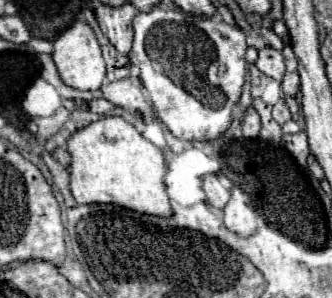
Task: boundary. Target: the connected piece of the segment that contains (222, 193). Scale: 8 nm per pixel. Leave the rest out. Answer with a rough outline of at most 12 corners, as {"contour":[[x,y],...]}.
{"contour":[[214,174],[204,176],[208,202],[224,208],[230,198]]}

